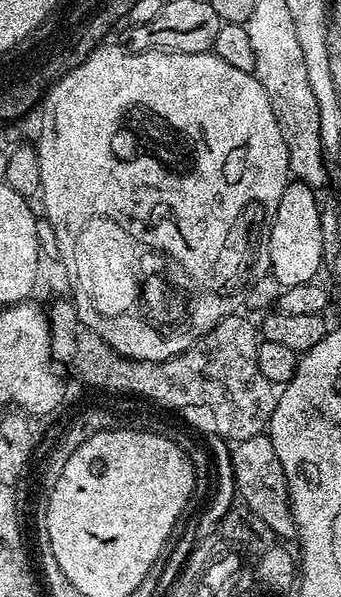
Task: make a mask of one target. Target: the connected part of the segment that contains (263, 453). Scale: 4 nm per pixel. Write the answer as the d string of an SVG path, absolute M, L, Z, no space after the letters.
M267 434L254 438L237 440L231 445L233 482L235 495L242 501L243 507L250 509L281 541L297 539L296 523L292 517L292 507L288 501L288 483L282 470L282 462L278 462L278 454L274 454L274 446Z

